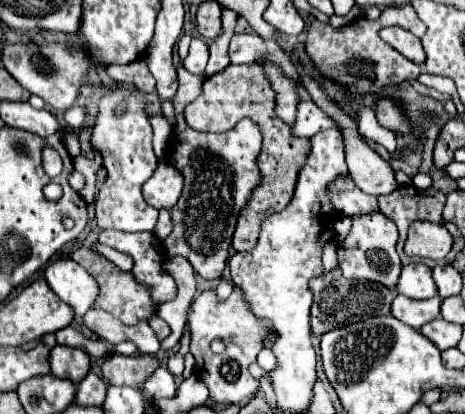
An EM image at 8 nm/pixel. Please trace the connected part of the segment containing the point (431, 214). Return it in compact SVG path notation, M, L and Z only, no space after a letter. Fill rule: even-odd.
M405 185L393 191L391 195L383 195L379 199L379 209L387 215L399 229L397 253L401 255L403 265L409 263L409 257L403 253L403 243L407 237L407 227L411 221L425 219L425 221L441 221L441 211L445 207L445 195L429 189L417 189L415 185Z

